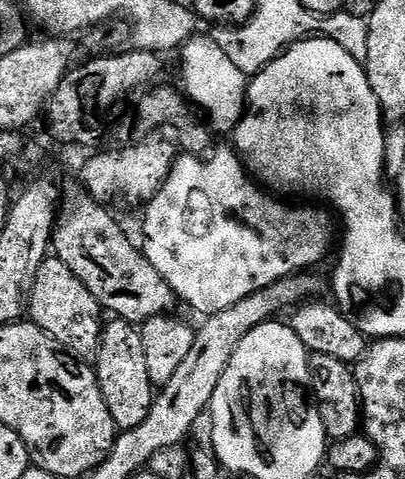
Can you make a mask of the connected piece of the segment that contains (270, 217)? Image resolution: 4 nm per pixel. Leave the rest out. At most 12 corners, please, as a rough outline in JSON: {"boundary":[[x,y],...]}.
{"boundary":[[235,149],[181,153],[144,255],[222,312],[316,268],[333,215],[287,206]]}

